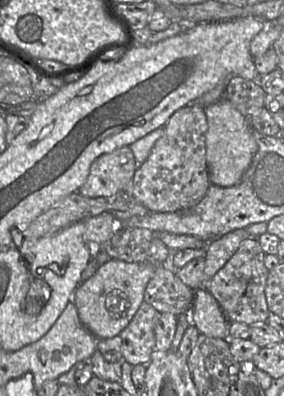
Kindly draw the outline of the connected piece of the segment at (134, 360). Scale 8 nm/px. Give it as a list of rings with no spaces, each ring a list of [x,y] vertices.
[[[143,302],[138,311],[120,333],[123,359],[131,365],[147,365],[155,350],[155,324],[159,312],[146,302]]]

